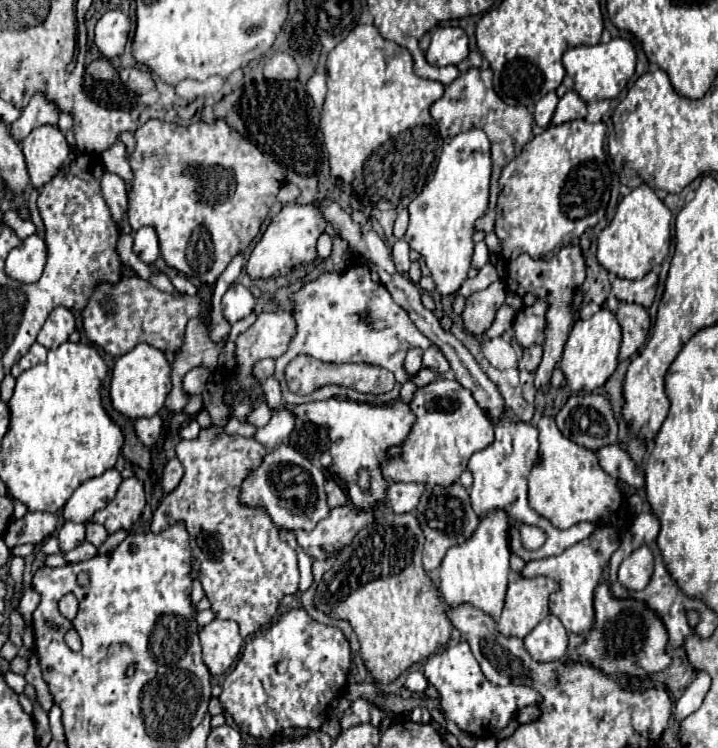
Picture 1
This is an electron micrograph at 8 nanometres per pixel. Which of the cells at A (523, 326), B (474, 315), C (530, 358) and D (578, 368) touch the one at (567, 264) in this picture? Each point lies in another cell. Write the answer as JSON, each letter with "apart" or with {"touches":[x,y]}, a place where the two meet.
{"A":{"touches":[545,317]},"B":{"touches":[505,285]},"C":{"touches":[541,358]},"D":{"touches":[566,342]}}

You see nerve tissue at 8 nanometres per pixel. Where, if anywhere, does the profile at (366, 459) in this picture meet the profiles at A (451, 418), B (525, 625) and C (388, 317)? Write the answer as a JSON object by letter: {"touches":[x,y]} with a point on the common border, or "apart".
{"A":{"touches":[398,444]},"B":"apart","C":{"touches":[342,398]}}

